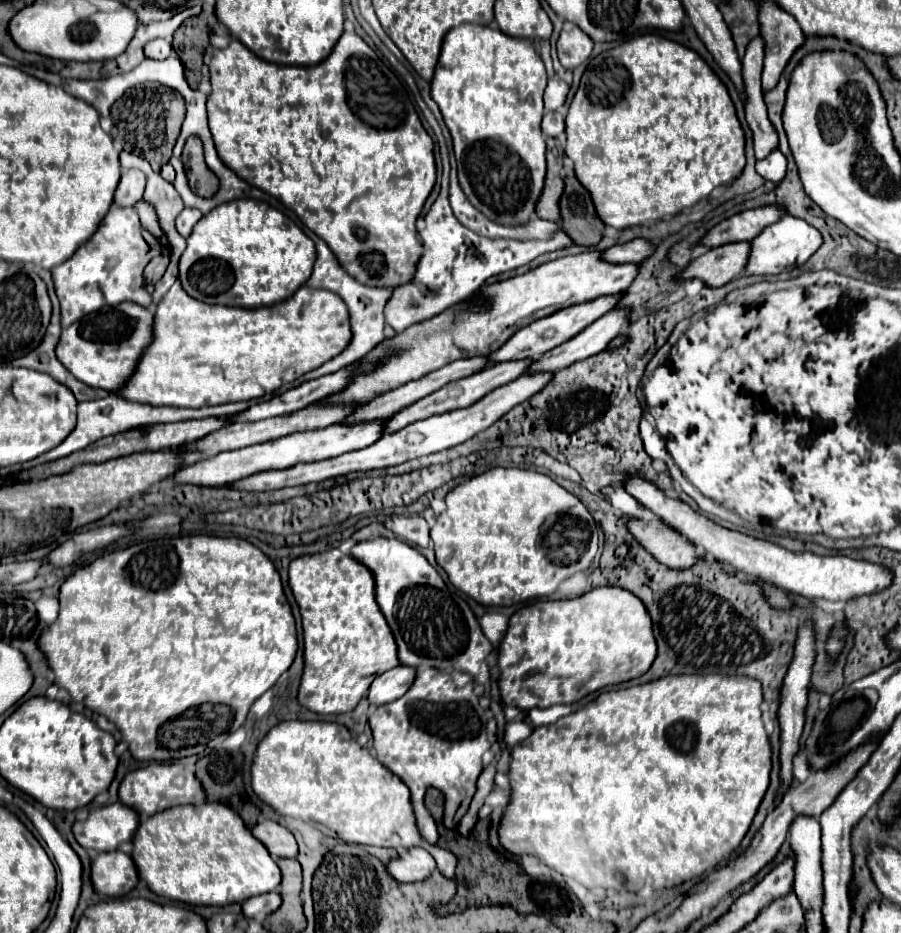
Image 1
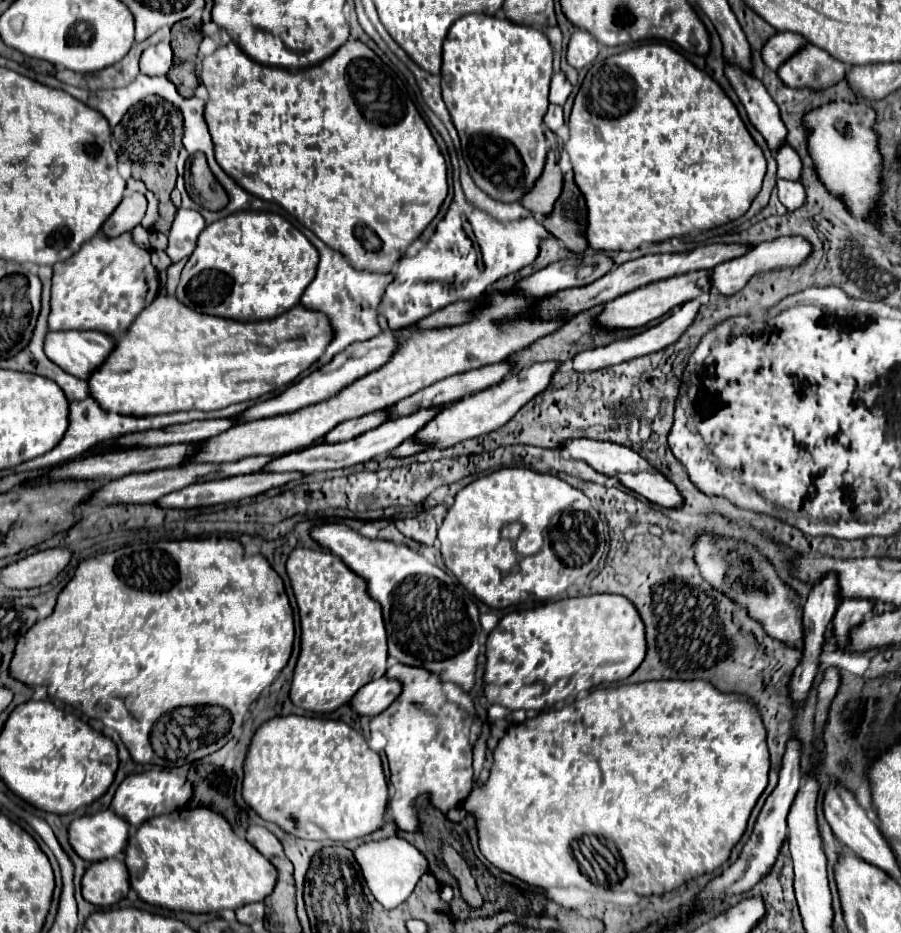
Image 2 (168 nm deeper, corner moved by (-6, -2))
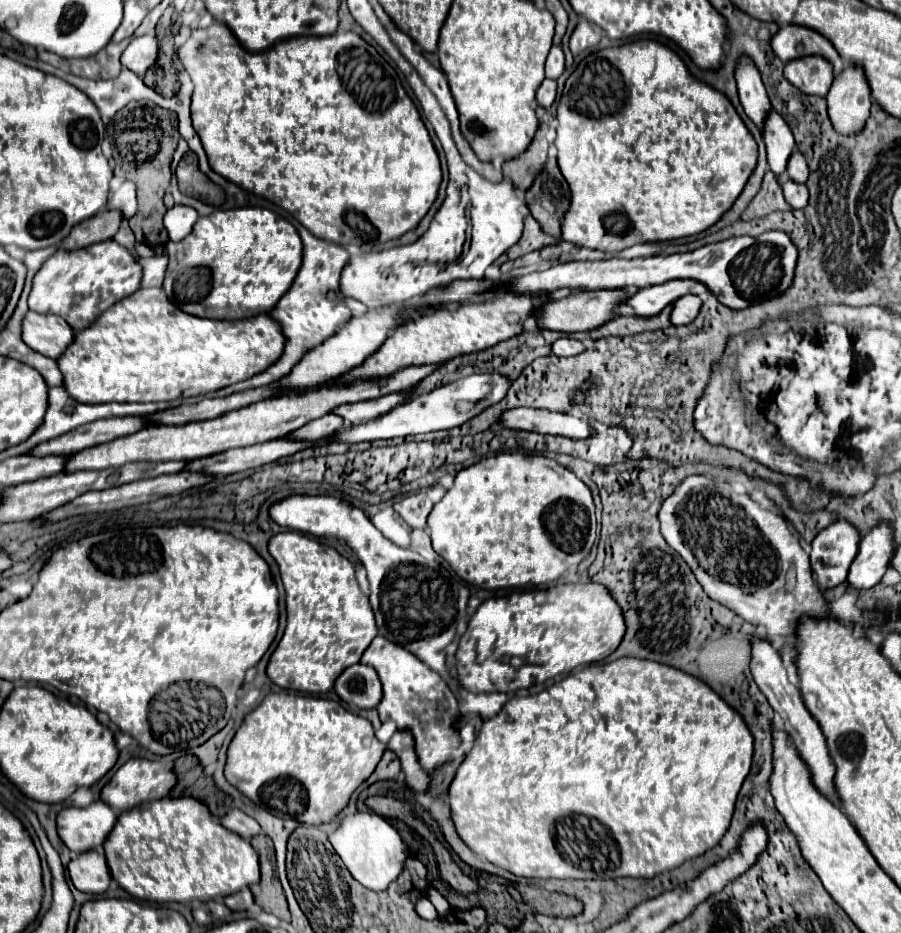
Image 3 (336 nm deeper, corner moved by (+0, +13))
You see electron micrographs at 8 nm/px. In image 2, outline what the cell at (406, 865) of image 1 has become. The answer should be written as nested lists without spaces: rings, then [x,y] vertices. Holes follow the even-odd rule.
[[[384,838],[378,842],[364,842],[354,850],[354,858],[360,866],[360,872],[366,880],[366,886],[370,888],[372,896],[384,906],[384,908],[396,908],[398,904],[402,904],[410,892],[414,890],[416,882],[420,880],[420,876],[428,870],[428,862],[426,858],[406,840],[402,838]]]

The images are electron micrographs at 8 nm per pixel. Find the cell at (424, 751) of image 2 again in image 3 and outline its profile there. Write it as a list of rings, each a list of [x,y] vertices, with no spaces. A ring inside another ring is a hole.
[[[376,637],[372,641],[362,661],[374,667],[382,681],[384,693],[382,701],[376,707],[380,721],[390,719],[398,725],[398,731],[412,733],[418,763],[428,775],[432,775],[436,769],[440,769],[454,757],[462,743],[458,733],[460,709],[452,691],[436,671],[428,669],[428,665],[424,665],[418,657],[414,657],[406,649],[400,649],[400,645],[392,645],[392,641],[384,637]]]

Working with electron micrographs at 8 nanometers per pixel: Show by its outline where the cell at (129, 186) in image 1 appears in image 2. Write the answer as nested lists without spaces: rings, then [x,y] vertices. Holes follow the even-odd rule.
[[[142,194],[126,196],[114,214],[102,226],[104,236],[122,236],[122,232],[132,232],[146,212],[146,198]]]

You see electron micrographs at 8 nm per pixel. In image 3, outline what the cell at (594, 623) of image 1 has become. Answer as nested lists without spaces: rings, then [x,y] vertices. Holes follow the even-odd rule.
[[[598,583],[586,585],[554,585],[534,591],[518,591],[506,597],[492,597],[484,601],[472,615],[466,633],[460,639],[456,653],[458,681],[472,693],[514,693],[518,689],[530,689],[546,683],[556,675],[566,675],[580,665],[604,661],[618,649],[626,633],[626,623],[620,605],[610,591]]]

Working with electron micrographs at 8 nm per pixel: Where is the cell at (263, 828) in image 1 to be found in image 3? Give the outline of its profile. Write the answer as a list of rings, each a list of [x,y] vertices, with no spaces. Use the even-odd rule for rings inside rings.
[[[232,809],[232,811],[222,819],[222,825],[224,825],[226,829],[242,835],[244,839],[252,839],[252,837],[256,837],[256,835],[262,831],[262,827],[258,825],[258,821],[256,821],[254,817],[250,817],[250,815],[246,815],[246,813],[240,811],[240,809]]]

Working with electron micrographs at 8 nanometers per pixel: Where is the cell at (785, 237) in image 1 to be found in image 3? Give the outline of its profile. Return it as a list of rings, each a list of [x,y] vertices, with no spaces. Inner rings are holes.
[[[672,279],[672,281],[666,281],[664,285],[652,285],[646,289],[638,289],[632,297],[628,297],[624,307],[626,307],[626,313],[632,307],[632,313],[636,313],[638,317],[652,317],[652,315],[658,315],[668,303],[688,293],[704,297],[710,291],[704,283],[696,279]]]

